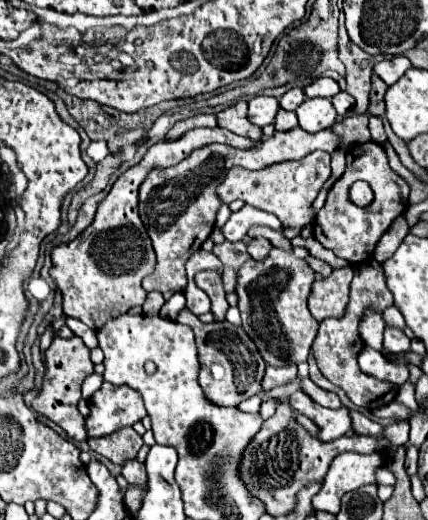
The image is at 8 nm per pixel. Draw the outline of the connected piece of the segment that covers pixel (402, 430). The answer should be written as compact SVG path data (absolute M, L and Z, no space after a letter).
M394 423L394 425L388 425L384 429L384 437L390 443L406 443L408 441L408 431L410 431L408 423Z

